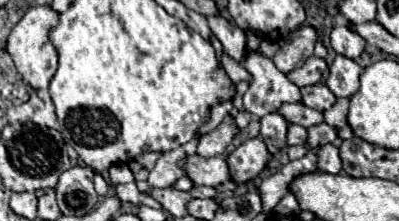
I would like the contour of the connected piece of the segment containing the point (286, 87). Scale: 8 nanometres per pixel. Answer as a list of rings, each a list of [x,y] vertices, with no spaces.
[[[252,53],[242,63],[252,75],[250,87],[244,93],[244,111],[264,117],[280,109],[282,103],[300,103],[302,93],[282,71],[276,69],[272,59]]]

